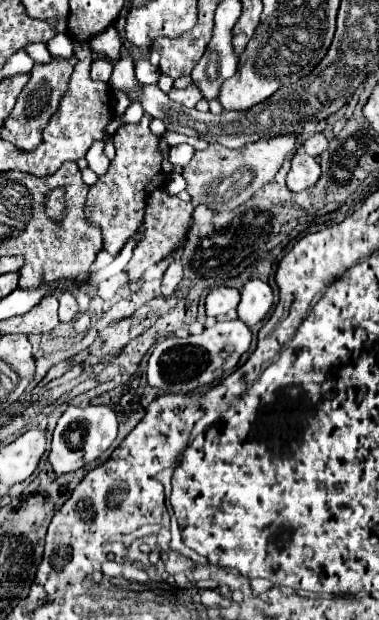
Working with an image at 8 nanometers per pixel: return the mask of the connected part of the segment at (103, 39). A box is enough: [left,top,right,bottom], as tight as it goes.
[89,26,121,60]

